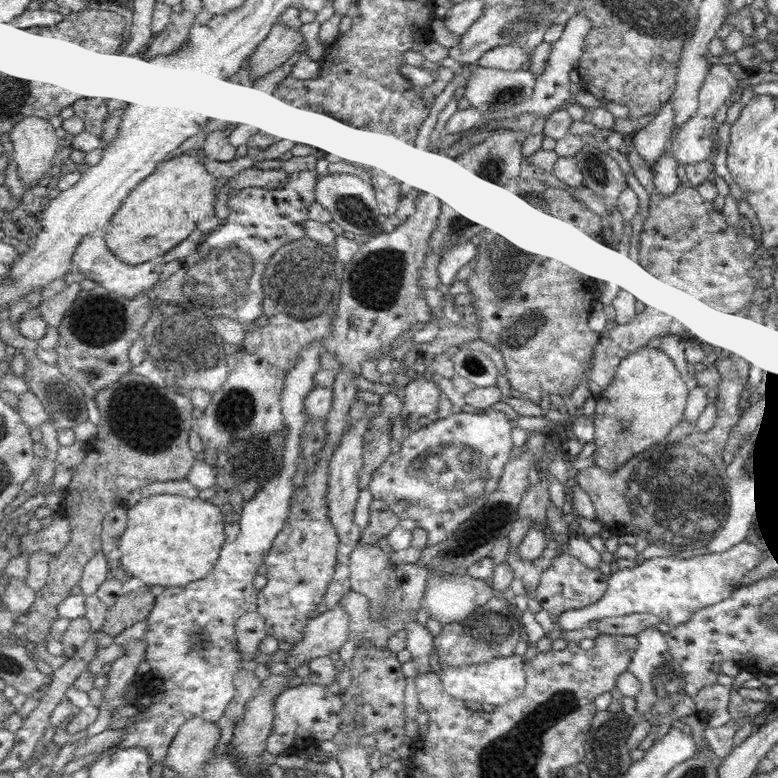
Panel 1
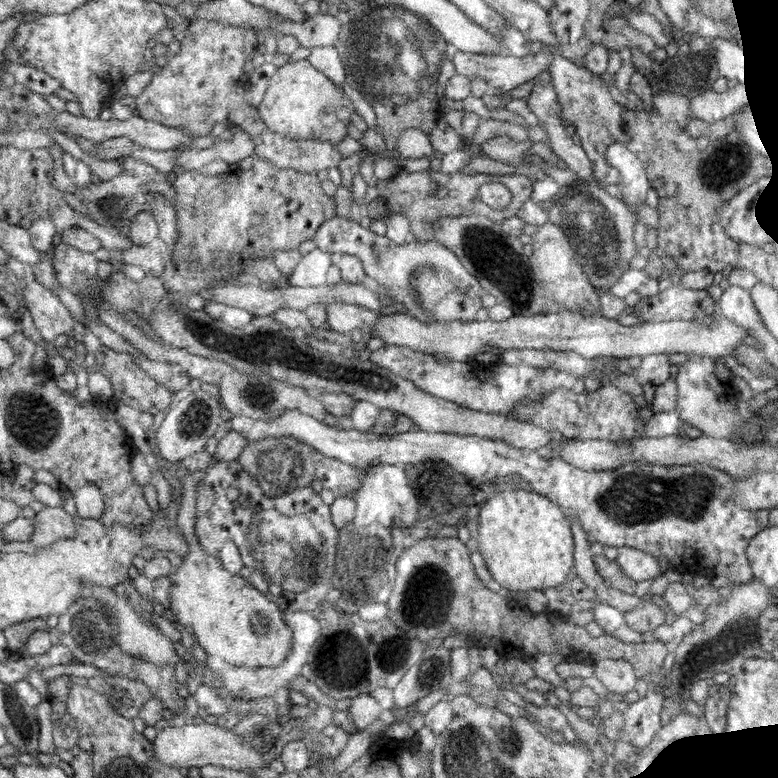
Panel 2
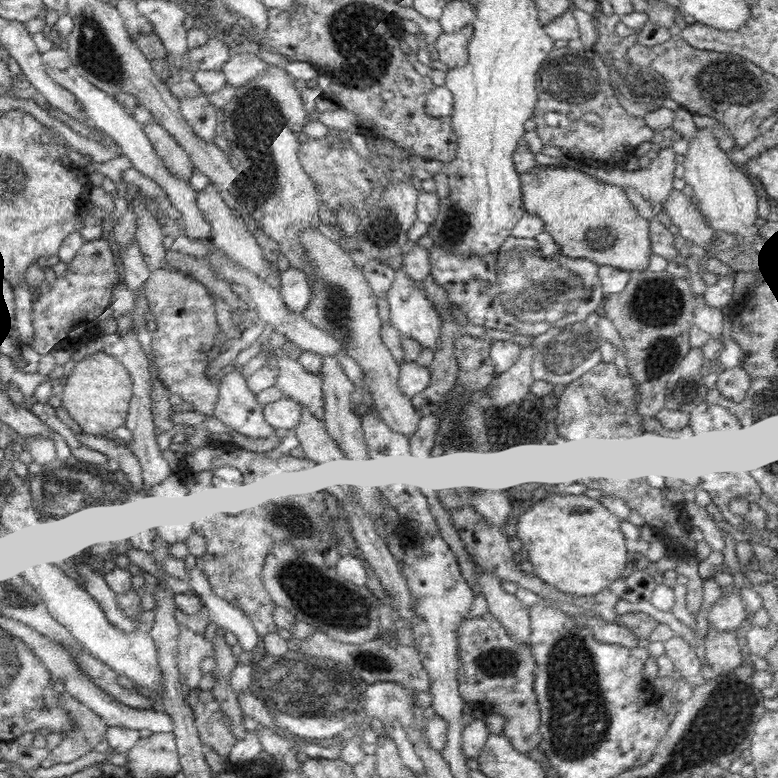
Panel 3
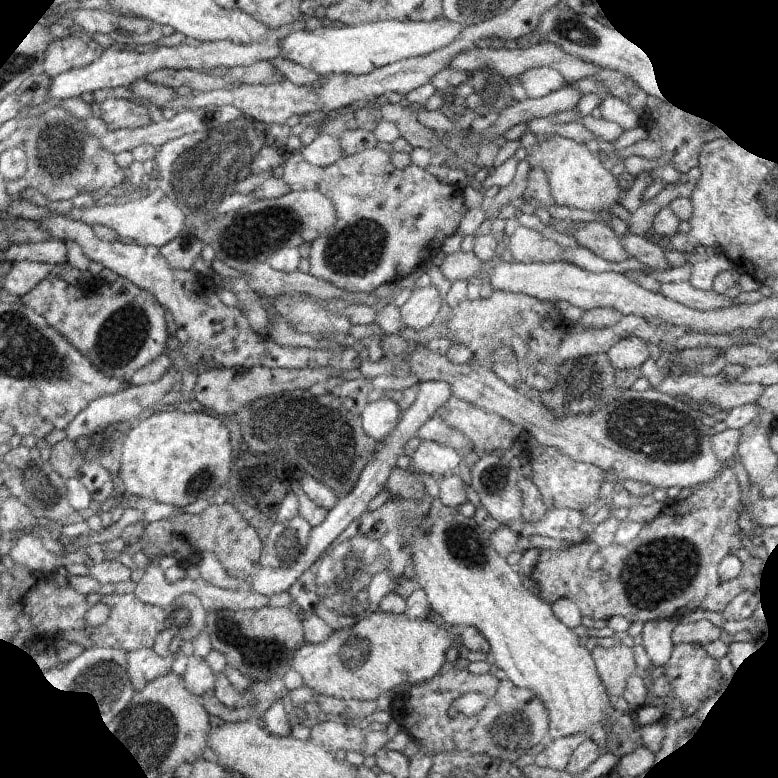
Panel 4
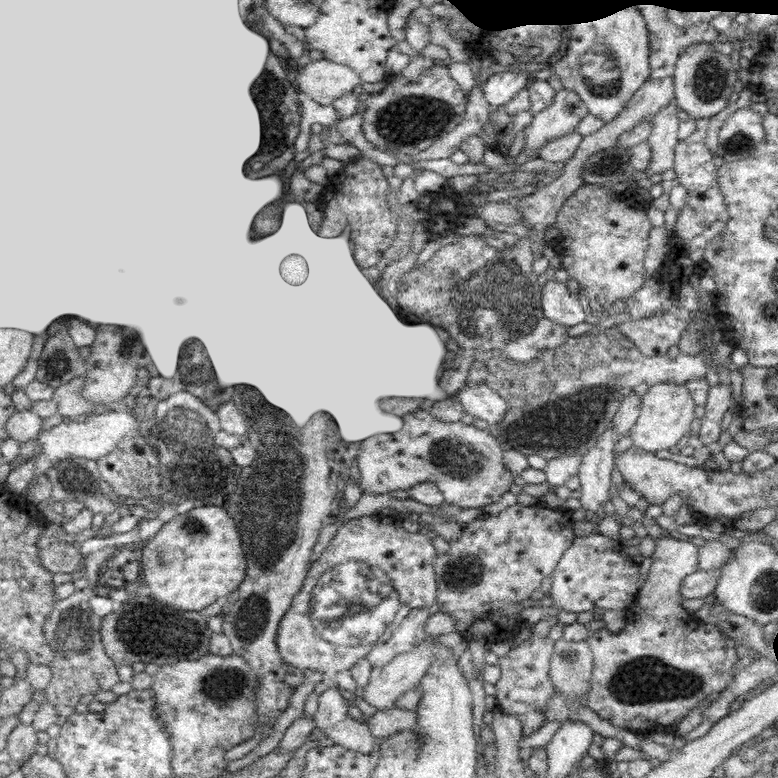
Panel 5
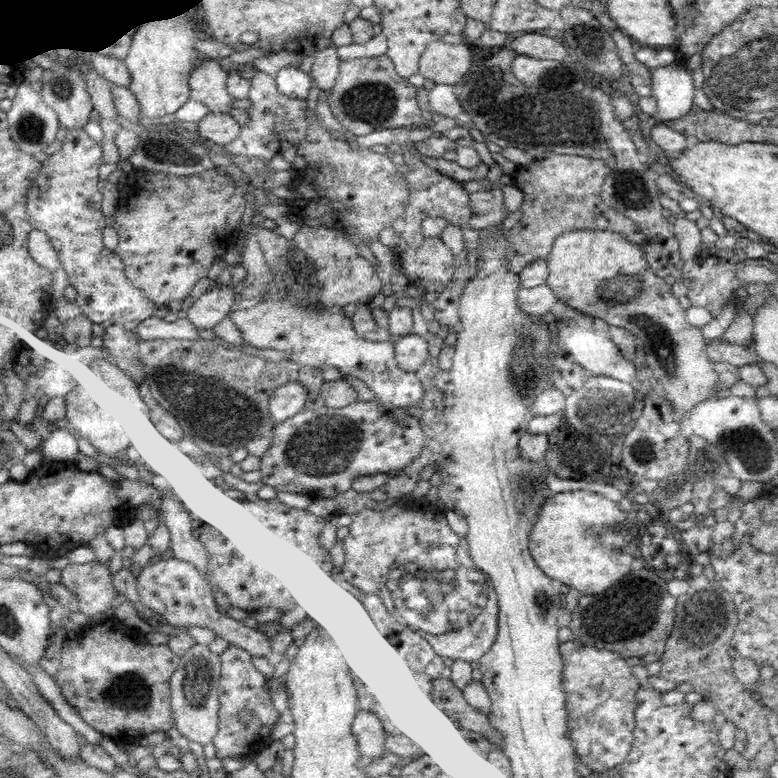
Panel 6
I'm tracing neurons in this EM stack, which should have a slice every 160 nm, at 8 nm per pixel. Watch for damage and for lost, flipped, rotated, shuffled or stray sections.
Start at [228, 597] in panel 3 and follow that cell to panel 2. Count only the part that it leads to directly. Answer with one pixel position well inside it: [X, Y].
[427, 195]

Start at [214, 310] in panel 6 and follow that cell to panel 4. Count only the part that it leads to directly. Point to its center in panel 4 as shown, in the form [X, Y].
[631, 351]

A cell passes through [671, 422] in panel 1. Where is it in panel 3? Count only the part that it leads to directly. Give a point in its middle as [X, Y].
[96, 393]

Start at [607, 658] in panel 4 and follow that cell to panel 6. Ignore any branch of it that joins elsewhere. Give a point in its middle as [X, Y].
[441, 63]

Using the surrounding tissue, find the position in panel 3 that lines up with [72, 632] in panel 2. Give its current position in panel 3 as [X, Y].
[567, 59]

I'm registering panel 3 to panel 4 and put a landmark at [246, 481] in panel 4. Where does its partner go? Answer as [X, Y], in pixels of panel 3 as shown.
[537, 434]

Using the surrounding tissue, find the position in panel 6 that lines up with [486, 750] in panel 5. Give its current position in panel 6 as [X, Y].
[275, 768]

